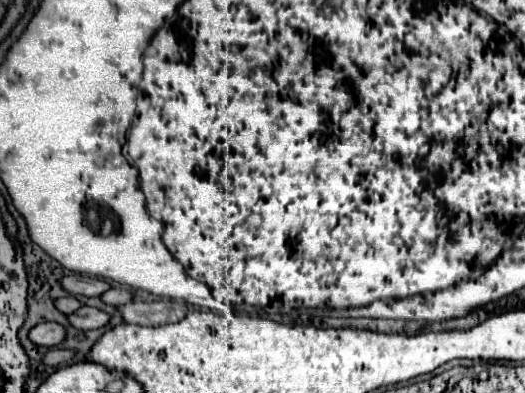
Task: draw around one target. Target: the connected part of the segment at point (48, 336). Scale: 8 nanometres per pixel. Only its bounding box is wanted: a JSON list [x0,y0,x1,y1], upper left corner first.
[29,323,67,347]

